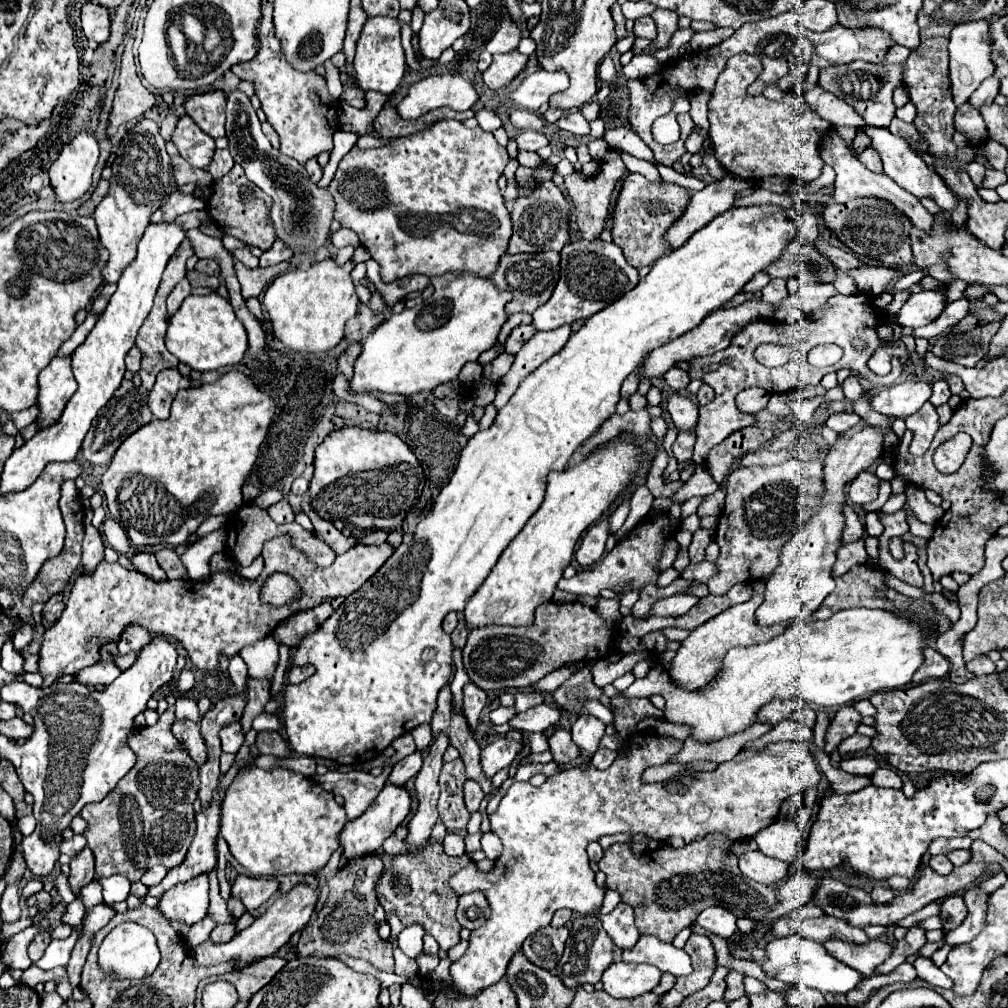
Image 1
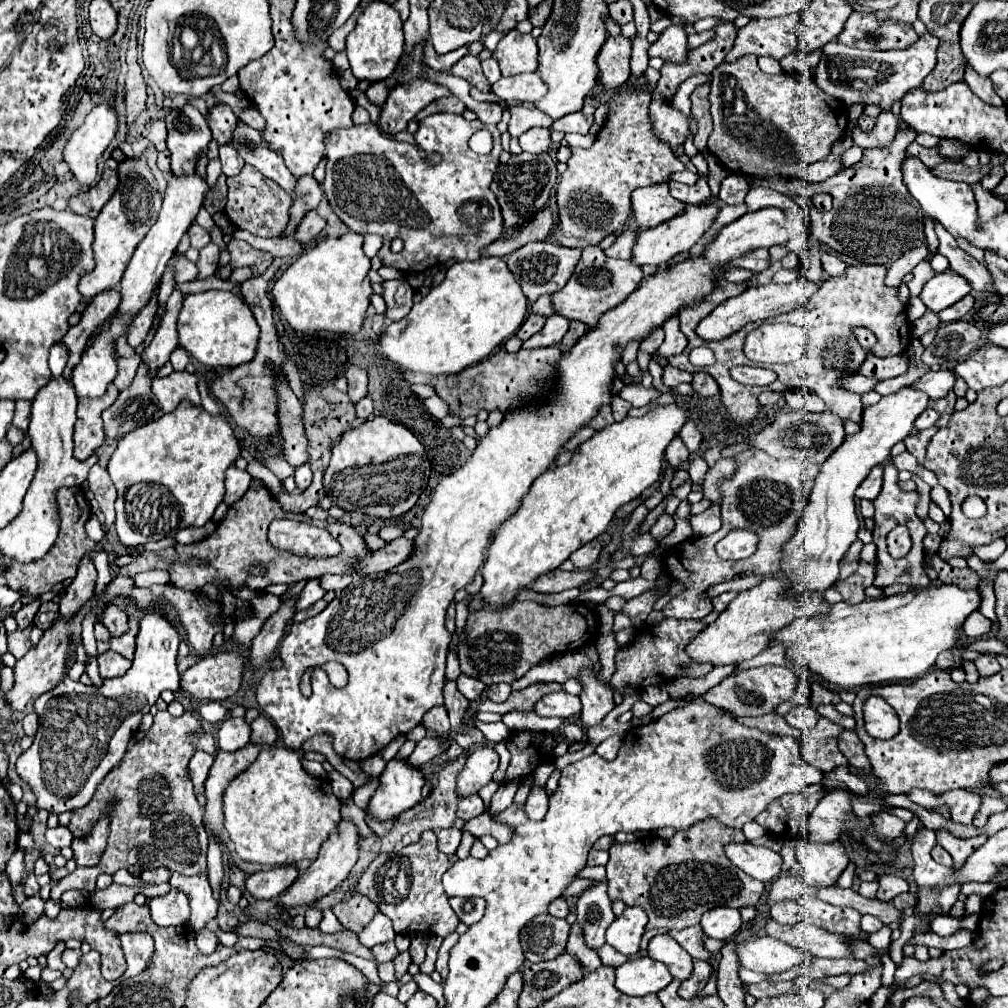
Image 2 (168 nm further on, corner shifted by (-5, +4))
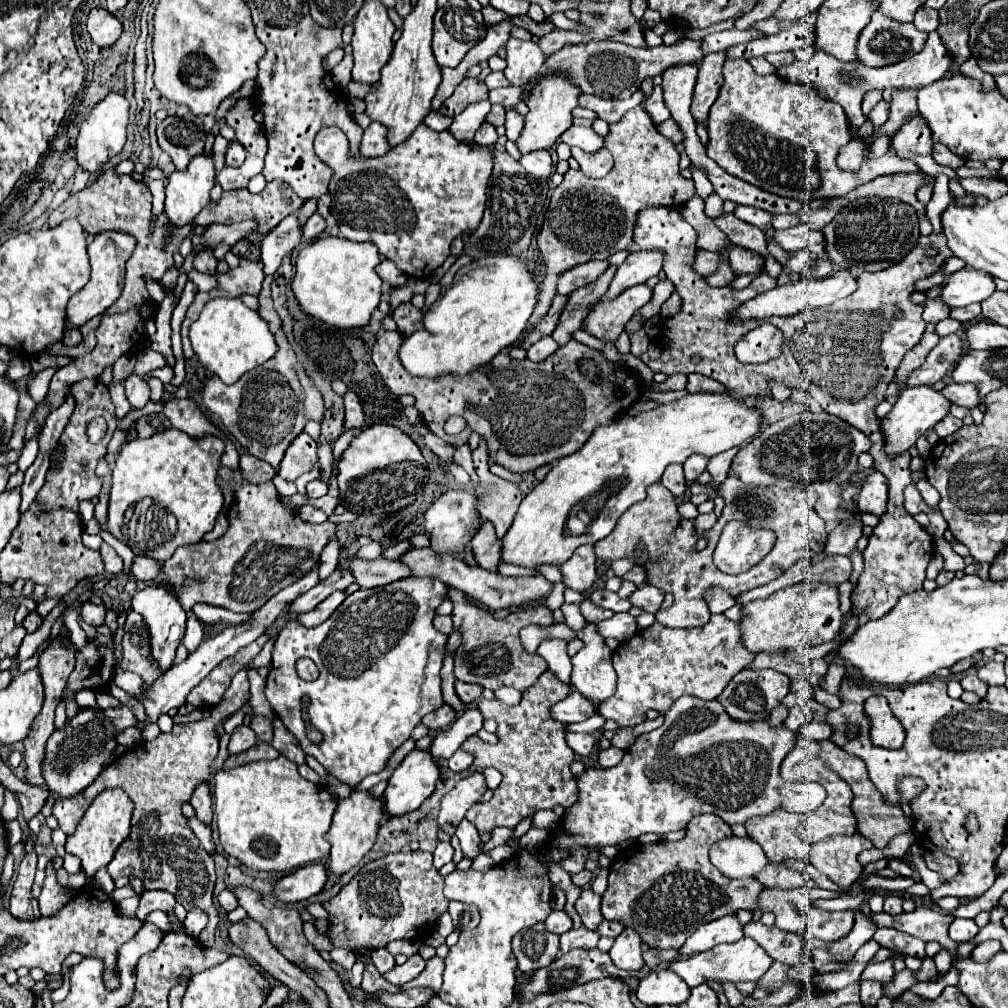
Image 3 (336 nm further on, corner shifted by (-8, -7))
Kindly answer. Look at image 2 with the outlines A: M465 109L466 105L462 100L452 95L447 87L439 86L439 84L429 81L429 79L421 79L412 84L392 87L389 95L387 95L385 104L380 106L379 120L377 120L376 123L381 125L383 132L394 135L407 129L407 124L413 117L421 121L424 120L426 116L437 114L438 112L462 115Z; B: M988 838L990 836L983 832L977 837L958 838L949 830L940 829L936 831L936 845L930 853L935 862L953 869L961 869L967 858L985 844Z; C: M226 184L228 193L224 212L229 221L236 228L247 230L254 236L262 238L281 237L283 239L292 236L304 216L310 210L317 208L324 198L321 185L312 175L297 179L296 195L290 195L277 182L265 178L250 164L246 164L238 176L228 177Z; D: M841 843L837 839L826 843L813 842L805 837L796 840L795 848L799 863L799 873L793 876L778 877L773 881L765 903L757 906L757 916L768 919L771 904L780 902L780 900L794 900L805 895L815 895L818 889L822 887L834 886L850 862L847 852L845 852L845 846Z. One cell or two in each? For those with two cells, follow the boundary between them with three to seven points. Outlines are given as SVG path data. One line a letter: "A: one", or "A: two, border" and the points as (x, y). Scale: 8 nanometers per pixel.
A: two, border (451, 94), (432, 99), (416, 116)
B: two, border (936, 844), (938, 843), (948, 853), (952, 860), (952, 866)
C: two, border (292, 195), (292, 202), (288, 210), (288, 221), (280, 236)
D: one

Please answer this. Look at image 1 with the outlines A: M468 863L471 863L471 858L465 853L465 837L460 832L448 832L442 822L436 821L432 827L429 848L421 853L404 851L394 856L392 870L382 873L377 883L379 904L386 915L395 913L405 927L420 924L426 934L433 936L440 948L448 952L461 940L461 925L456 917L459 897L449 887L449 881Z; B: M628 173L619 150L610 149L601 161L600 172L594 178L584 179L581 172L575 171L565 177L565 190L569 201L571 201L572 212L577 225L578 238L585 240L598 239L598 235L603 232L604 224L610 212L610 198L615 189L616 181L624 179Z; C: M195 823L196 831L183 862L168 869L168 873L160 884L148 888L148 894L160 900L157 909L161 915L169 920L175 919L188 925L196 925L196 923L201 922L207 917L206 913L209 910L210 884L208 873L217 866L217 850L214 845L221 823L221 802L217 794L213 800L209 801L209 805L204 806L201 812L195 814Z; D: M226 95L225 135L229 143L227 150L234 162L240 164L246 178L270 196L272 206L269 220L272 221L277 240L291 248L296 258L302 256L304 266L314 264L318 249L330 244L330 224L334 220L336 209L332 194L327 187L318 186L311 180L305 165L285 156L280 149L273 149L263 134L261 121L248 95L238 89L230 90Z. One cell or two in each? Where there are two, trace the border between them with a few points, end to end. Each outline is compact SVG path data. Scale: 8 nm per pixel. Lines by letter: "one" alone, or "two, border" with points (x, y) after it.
A: two, border (447, 831), (442, 841), (443, 849), (452, 856), (465, 853)
B: one
C: two, border (207, 873), (204, 872), (192, 879), (173, 885), (158, 898)
D: one

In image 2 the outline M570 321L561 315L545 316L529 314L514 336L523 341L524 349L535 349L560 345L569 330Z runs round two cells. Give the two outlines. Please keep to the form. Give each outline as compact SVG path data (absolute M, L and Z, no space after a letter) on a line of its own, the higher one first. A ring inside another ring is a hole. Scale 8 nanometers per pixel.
M534 313L529 314L525 319L524 324L521 324L514 336L517 336L517 338L522 341L527 340L531 338L531 336L537 334L537 332L540 332L545 324L545 316L540 316Z
M561 315L549 316L546 319L546 324L540 332L524 340L522 347L524 349L535 349L549 347L552 345L560 345L561 340L569 330L570 321L563 318Z

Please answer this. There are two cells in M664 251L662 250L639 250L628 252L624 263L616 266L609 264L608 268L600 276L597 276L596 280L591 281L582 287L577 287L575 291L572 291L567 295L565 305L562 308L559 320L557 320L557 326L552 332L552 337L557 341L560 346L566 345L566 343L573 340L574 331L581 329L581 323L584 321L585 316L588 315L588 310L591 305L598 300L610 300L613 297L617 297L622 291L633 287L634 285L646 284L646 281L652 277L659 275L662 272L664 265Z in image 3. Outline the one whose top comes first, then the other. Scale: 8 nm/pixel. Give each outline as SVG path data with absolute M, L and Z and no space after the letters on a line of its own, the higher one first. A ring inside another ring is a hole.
M639 250L628 252L624 263L617 266L616 275L608 286L606 294L600 300L610 300L622 291L634 285L646 284L646 281L662 272L664 251Z
M609 264L606 271L597 276L596 280L582 287L577 287L575 291L567 295L567 300L565 300L565 305L559 320L557 320L557 326L551 334L560 346L573 340L572 333L581 329L581 323L588 315L591 305L606 294L612 278L616 275L616 270L616 265Z

